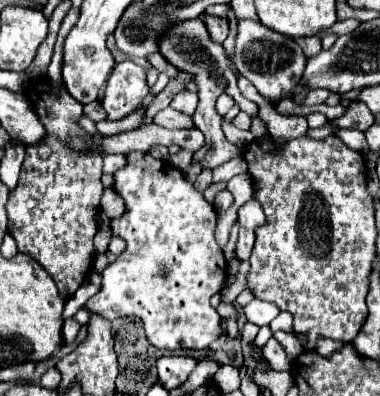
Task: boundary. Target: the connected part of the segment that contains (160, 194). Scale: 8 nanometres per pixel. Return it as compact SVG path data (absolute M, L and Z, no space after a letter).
M140 151L126 153L126 165L114 173L114 189L124 199L126 211L122 213L122 217L112 219L112 235L122 237L126 241L126 249L102 271L102 287L100 287L100 291L94 297L90 297L86 301L86 309L92 311L92 313L96 313L96 315L100 315L100 317L104 317L104 319L110 319L110 321L114 321L118 317L138 317L138 319L142 319L148 341L154 347L158 347L158 349L206 349L212 341L216 341L218 337L224 335L222 317L210 305L210 297L216 295L216 293L220 293L224 277L226 277L226 259L224 259L224 253L222 253L222 249L218 247L218 243L214 239L214 231L216 231L216 223L218 223L216 209L204 199L204 195L200 191L194 189L194 185L184 177L184 173L180 169L172 167L168 161L156 159L150 151L144 151L144 153L140 153Z

